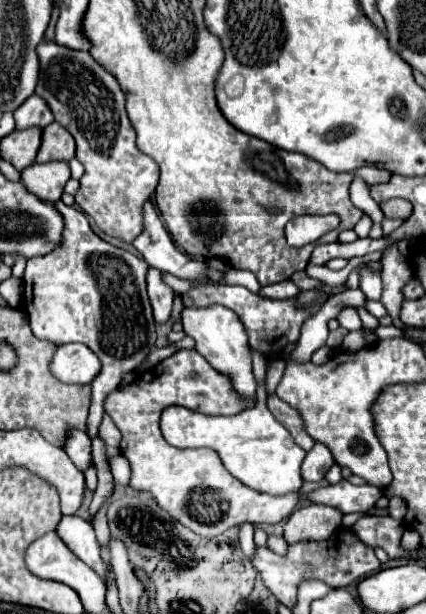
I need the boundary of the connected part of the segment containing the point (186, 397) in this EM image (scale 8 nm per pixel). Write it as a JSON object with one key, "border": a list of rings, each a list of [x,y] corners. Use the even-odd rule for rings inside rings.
{"border":[[[181,349],[173,357],[161,361],[153,369],[137,375],[135,381],[125,387],[113,389],[105,399],[105,413],[115,421],[121,431],[121,453],[131,463],[131,487],[149,491],[155,501],[171,517],[177,517],[185,527],[201,533],[203,537],[215,537],[223,529],[237,527],[239,523],[281,523],[289,517],[299,501],[297,497],[273,497],[259,493],[241,481],[237,481],[223,465],[217,451],[201,449],[177,449],[169,445],[159,429],[159,417],[169,405],[183,405],[203,415],[235,415],[255,407],[257,399],[239,397],[229,381],[229,375],[215,371],[207,359],[195,349]]]}

